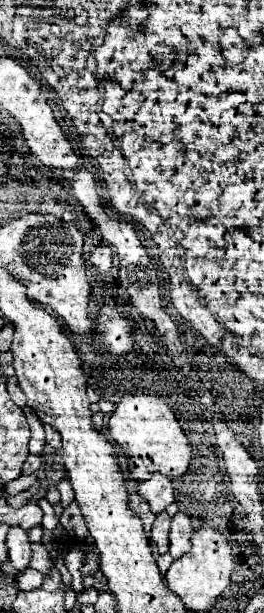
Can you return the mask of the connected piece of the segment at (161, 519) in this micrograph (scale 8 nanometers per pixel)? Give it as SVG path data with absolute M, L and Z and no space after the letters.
M162 512L156 516L156 522L152 526L152 542L158 548L158 554L168 552L168 532L170 532L170 516Z

